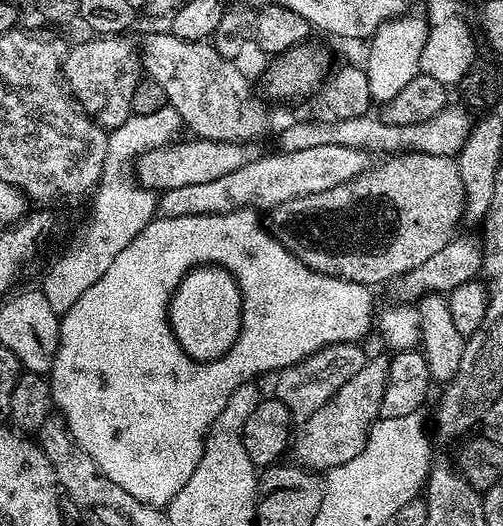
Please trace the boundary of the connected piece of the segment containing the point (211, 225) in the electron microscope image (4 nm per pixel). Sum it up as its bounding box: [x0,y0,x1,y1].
[49,209,377,508]

